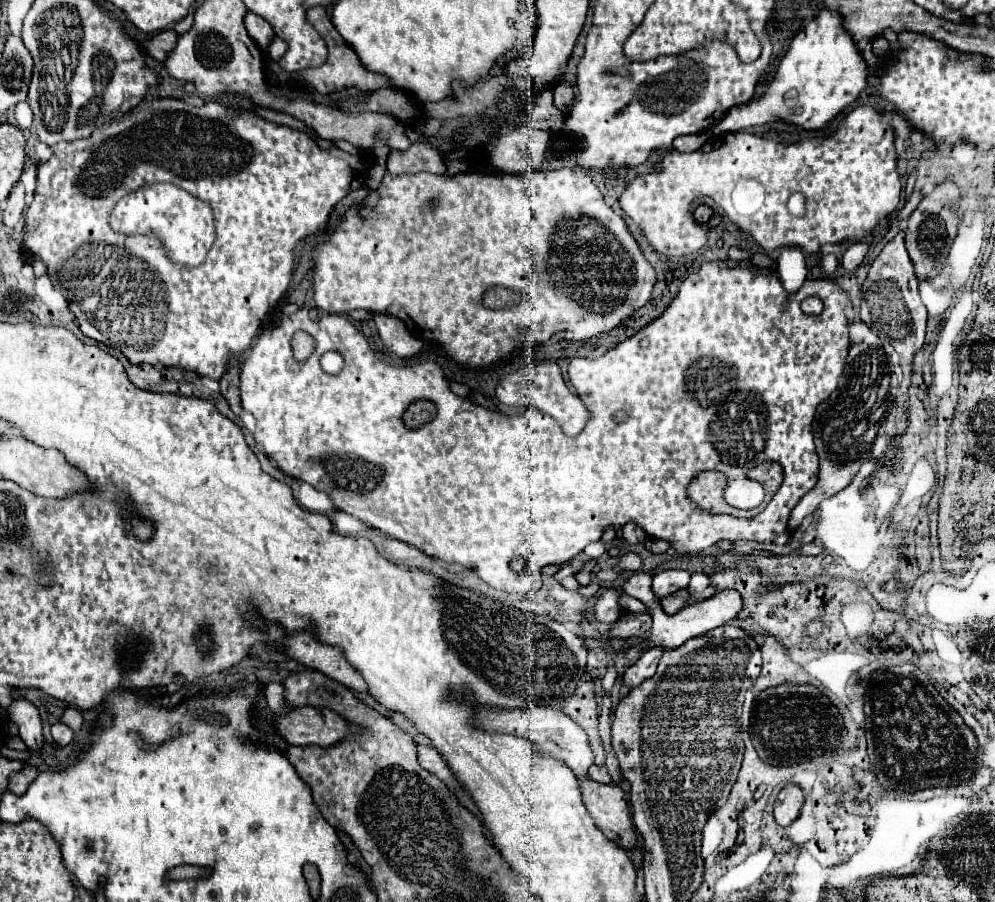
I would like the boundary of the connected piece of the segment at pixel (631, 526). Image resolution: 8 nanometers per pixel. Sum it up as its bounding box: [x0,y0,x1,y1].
[622,522,646,545]

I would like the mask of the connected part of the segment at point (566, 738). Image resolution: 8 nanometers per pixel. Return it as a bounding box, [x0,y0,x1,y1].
[479,706,593,776]

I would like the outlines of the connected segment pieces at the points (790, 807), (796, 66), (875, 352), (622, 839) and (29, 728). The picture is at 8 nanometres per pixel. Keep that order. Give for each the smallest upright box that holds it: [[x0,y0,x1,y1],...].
[[773,784,805,826],[713,10,869,132],[789,344,901,530],[579,778,635,850],[9,698,43,750]]

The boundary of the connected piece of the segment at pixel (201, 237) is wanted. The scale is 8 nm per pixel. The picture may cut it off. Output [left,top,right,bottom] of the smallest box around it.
[109,184,215,266]

